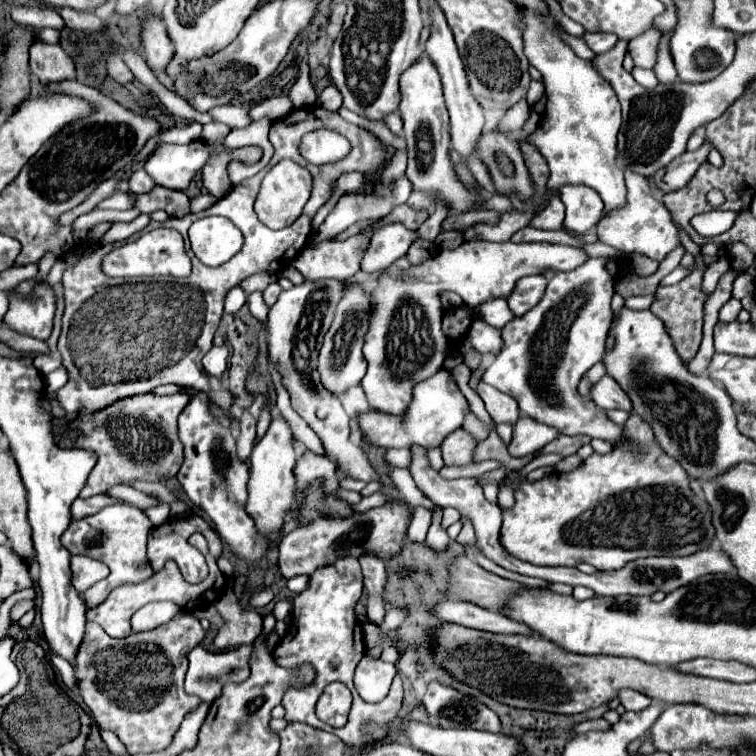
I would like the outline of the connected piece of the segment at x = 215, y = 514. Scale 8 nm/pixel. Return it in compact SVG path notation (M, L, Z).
M195 396L181 412L179 438L185 446L185 462L177 472L177 480L181 482L187 498L213 520L217 534L239 558L247 562L261 560L267 554L269 540L263 540L257 534L253 518L245 512L249 466L239 462L231 430L213 420L209 402L203 396Z

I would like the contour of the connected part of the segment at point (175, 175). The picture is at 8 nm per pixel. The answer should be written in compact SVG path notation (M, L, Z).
M193 140L185 146L177 144L159 144L145 162L145 172L153 178L155 184L185 190L191 180L201 172L209 162L213 150L203 140Z

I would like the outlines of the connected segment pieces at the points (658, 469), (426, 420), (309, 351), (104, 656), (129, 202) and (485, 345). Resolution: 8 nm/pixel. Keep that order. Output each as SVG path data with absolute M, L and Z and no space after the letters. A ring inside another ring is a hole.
M629 416L629 420L625 422L625 440L631 440L631 444L641 444L643 454L637 458L635 452L623 450L623 448L613 448L609 454L591 454L581 468L573 470L573 472L555 472L545 476L539 482L523 482L521 488L515 492L515 506L511 510L503 512L503 528L501 528L501 544L505 546L505 550L521 560L527 560L531 564L537 566L577 566L579 562L589 562L593 564L597 570L617 570L623 568L627 562L637 560L637 558L647 558L647 556L691 556L693 552L705 550L709 548L713 536L715 536L715 528L711 524L711 510L709 504L705 500L701 500L689 486L689 476L687 472L681 468L681 464L677 464L677 460L673 460L671 456L665 456L663 448L659 448L657 440L653 440L653 430L649 428L649 424L645 424L645 420L639 420L639 416Z
M437 372L431 378L423 380L413 388L413 400L403 416L393 416L367 408L357 414L357 424L363 432L363 440L377 448L411 448L413 444L423 448L435 448L443 438L463 424L467 410L467 400L455 386L455 380L449 372Z
M359 276L347 278L347 280L305 280L303 284L295 284L293 288L281 292L275 306L269 310L269 356L277 364L277 370L283 376L283 384L287 386L291 394L293 410L317 432L321 438L327 456L333 456L333 460L339 464L341 476L359 478L363 482L377 480L379 474L369 464L365 452L361 446L351 444L349 438L349 422L347 412L343 410L337 396L325 390L321 384L319 372L317 372L317 354L323 342L325 332L329 330L335 308L345 294L345 284L355 284Z
M175 616L169 624L163 624L149 632L131 634L127 638L111 638L99 624L87 622L85 640L79 648L79 654L75 658L75 672L79 678L79 692L83 702L93 712L95 722L111 730L119 736L119 740L127 746L129 754L137 752L157 752L171 744L175 732L179 730L185 714L195 710L201 700L197 696L189 696L183 690L183 678L187 672L187 654L203 640L205 630L201 628L199 620L195 616Z
M115 190L109 198L105 198L99 208L115 208L115 210L129 210L133 208L133 200L135 200L135 194L133 192L121 192L121 190Z
M475 320L471 324L467 340L481 354L487 354L487 352L499 354L499 350L501 350L501 332L497 328L493 328L493 326L489 326L483 320Z

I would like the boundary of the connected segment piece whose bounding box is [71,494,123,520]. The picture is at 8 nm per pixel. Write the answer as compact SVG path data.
M97 494L97 496L91 496L91 498L87 498L87 500L77 498L77 500L73 502L73 506L71 506L71 514L73 514L75 520L79 520L79 518L91 516L91 514L99 512L101 508L105 508L105 506L109 506L109 504L115 504L115 502L123 502L123 500L113 498L113 496L109 496L109 494Z

